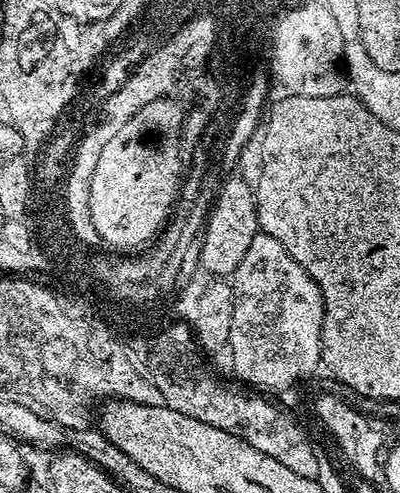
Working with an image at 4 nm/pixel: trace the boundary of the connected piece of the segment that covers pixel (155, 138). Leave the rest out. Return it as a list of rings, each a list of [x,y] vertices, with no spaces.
[[[164,99],[141,107],[141,111],[137,111],[137,115],[133,115],[133,119],[129,119],[129,123],[125,123],[125,127],[121,127],[121,131],[117,131],[109,143],[105,143],[105,151],[101,151],[95,161],[89,204],[100,239],[107,237],[107,247],[112,250],[138,250],[138,245],[145,244],[162,227],[163,220],[171,213],[171,204],[176,204],[181,186],[179,149],[181,150],[181,126],[185,117],[173,102],[174,100]]]

